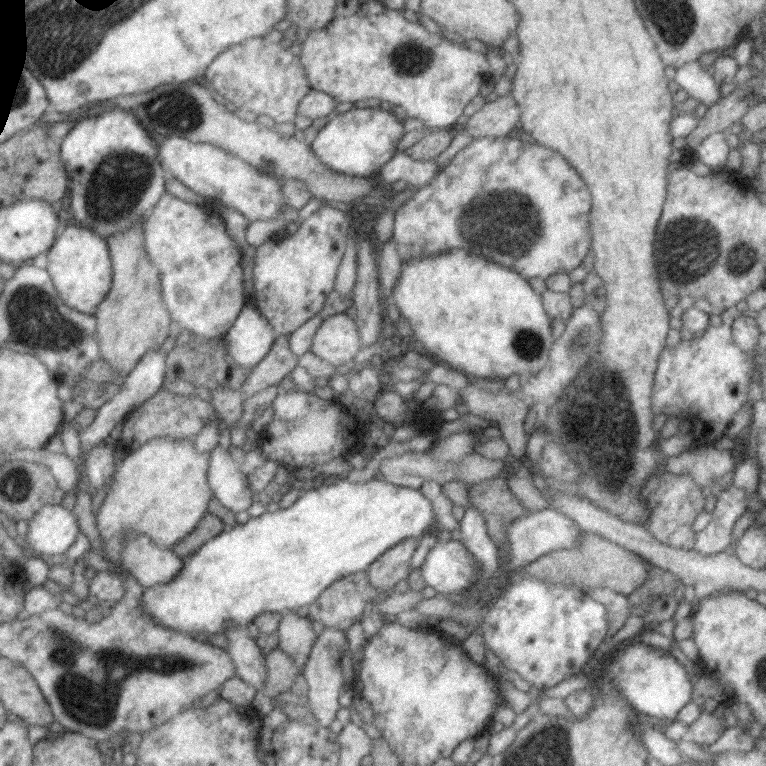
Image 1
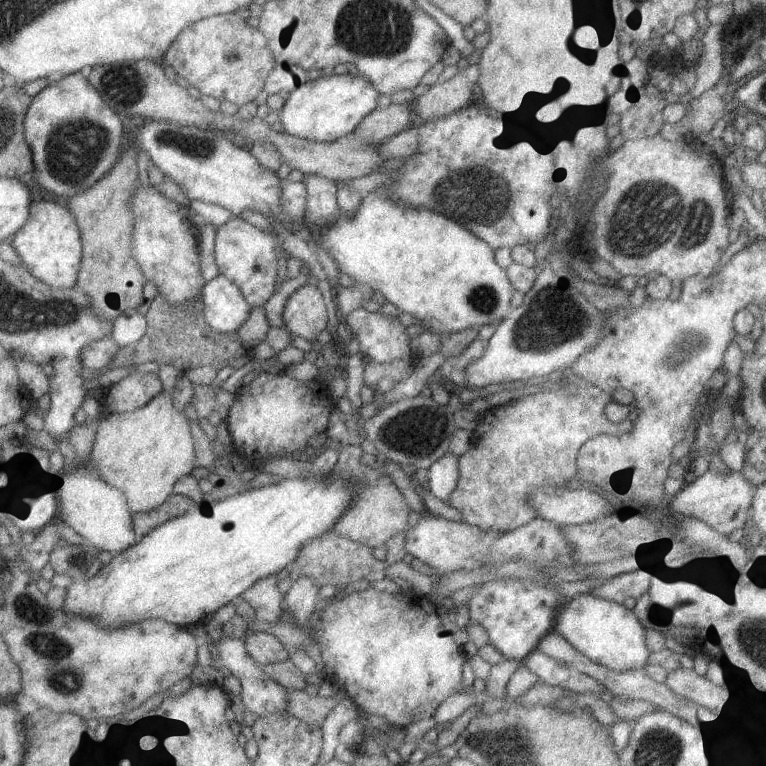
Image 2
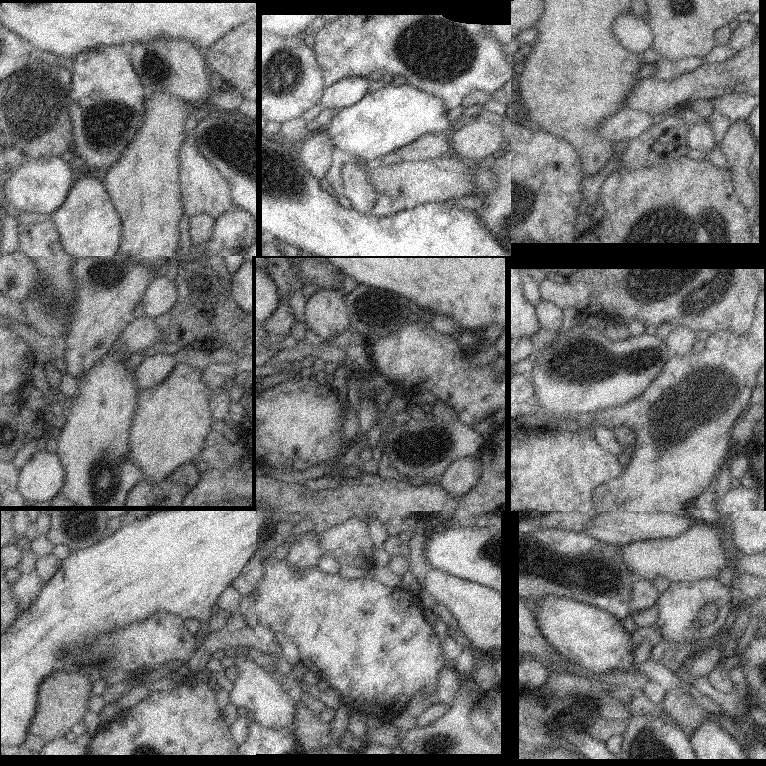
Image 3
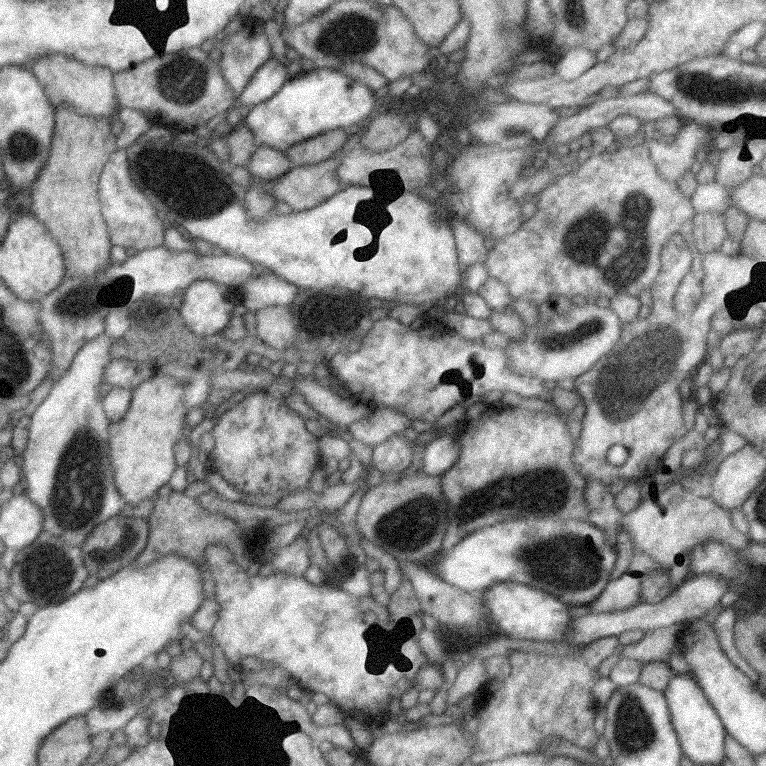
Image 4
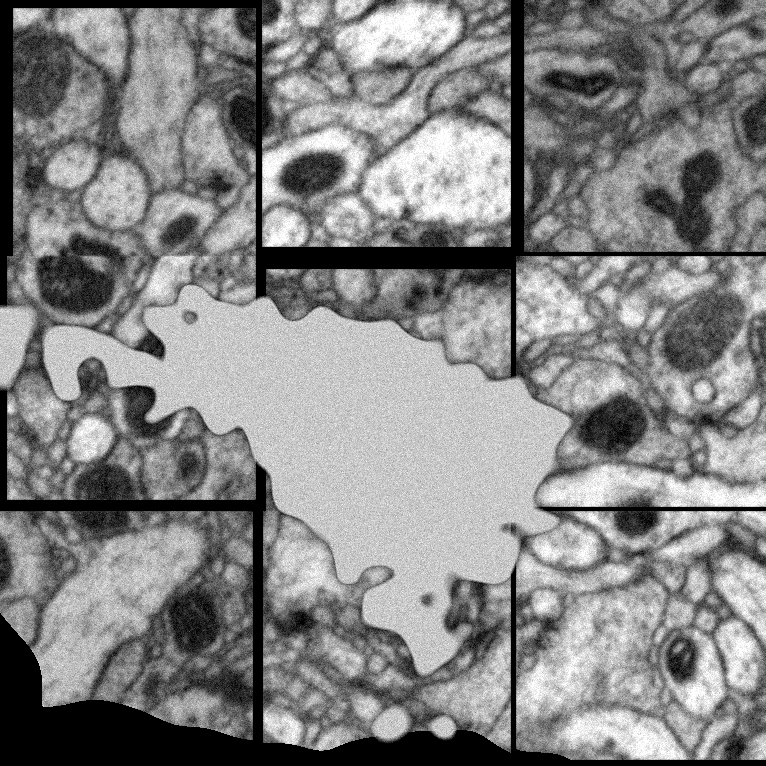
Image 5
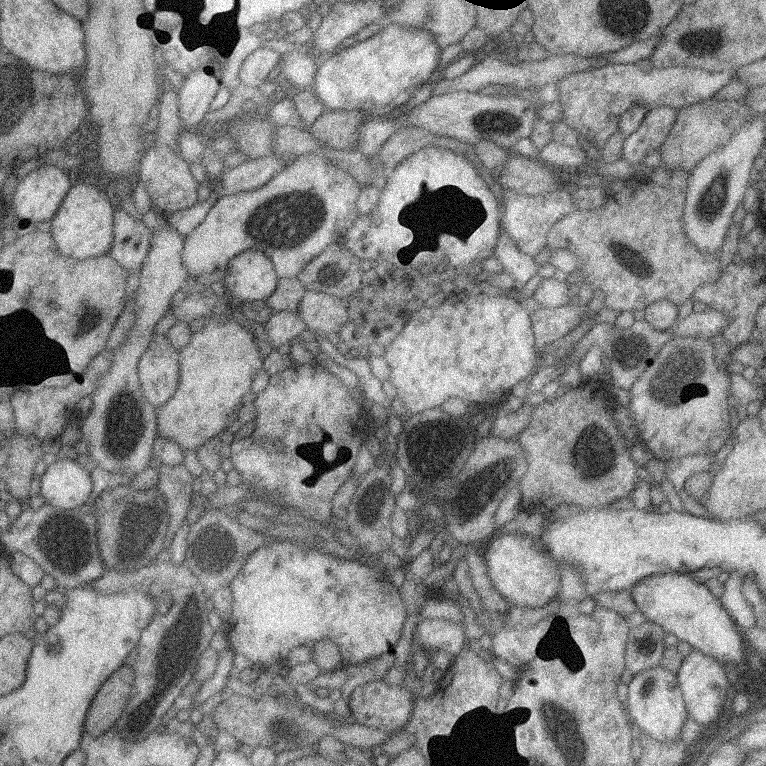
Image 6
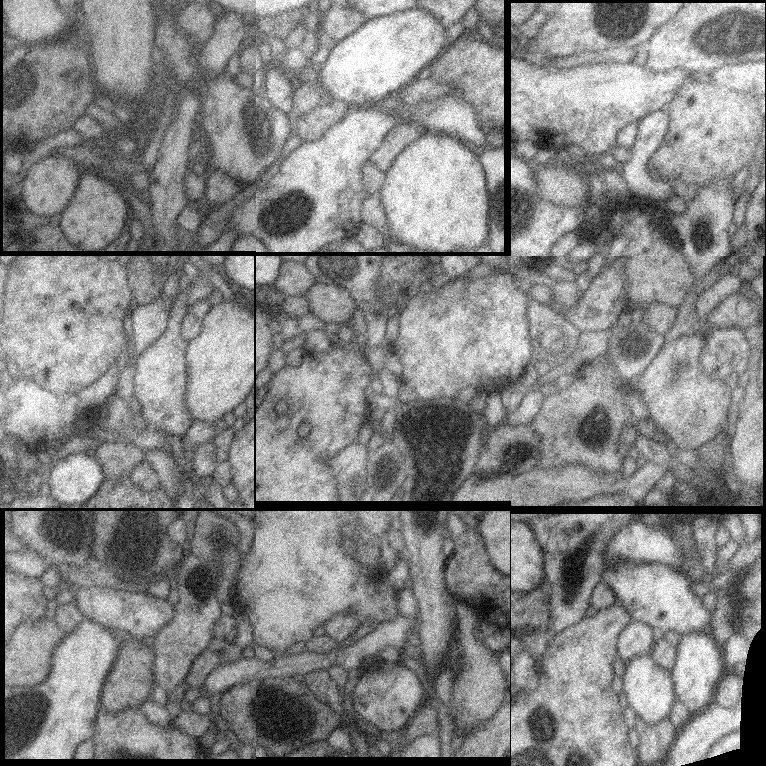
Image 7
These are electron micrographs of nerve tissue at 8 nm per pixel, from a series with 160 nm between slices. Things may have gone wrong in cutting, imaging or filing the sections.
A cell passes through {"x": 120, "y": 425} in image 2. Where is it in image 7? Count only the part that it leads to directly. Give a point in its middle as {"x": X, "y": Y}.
{"x": 233, "y": 350}

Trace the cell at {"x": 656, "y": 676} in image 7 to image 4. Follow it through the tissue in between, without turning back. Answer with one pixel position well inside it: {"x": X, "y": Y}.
{"x": 642, "y": 740}

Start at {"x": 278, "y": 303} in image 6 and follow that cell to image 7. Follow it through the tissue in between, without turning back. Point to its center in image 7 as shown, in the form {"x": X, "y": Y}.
{"x": 294, "y": 280}

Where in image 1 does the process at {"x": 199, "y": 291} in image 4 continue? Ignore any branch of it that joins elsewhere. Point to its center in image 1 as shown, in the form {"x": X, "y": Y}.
{"x": 249, "y": 340}

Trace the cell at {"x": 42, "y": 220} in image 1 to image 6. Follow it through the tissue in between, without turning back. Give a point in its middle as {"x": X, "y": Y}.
{"x": 40, "y": 195}

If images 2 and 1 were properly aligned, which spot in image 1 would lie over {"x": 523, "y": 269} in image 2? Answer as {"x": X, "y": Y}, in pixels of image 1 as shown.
{"x": 561, "y": 301}

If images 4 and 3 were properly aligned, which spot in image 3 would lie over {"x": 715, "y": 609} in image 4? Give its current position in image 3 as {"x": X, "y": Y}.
{"x": 745, "y": 637}

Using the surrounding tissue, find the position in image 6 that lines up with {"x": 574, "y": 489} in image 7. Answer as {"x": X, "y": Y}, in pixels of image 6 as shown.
{"x": 577, "y": 494}

